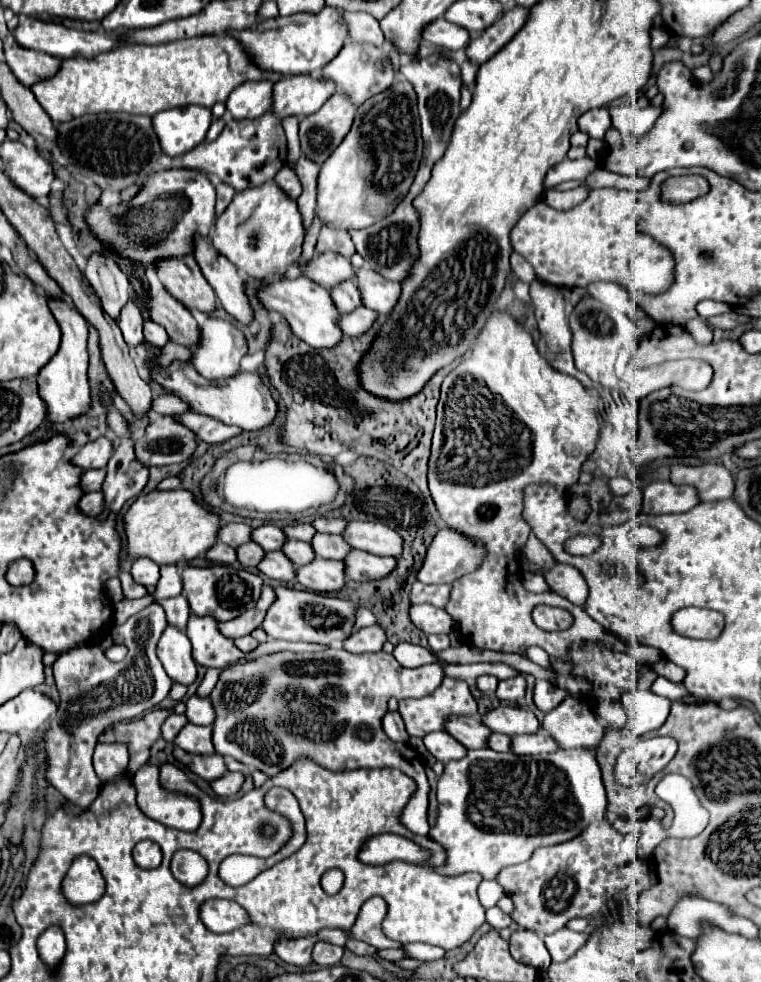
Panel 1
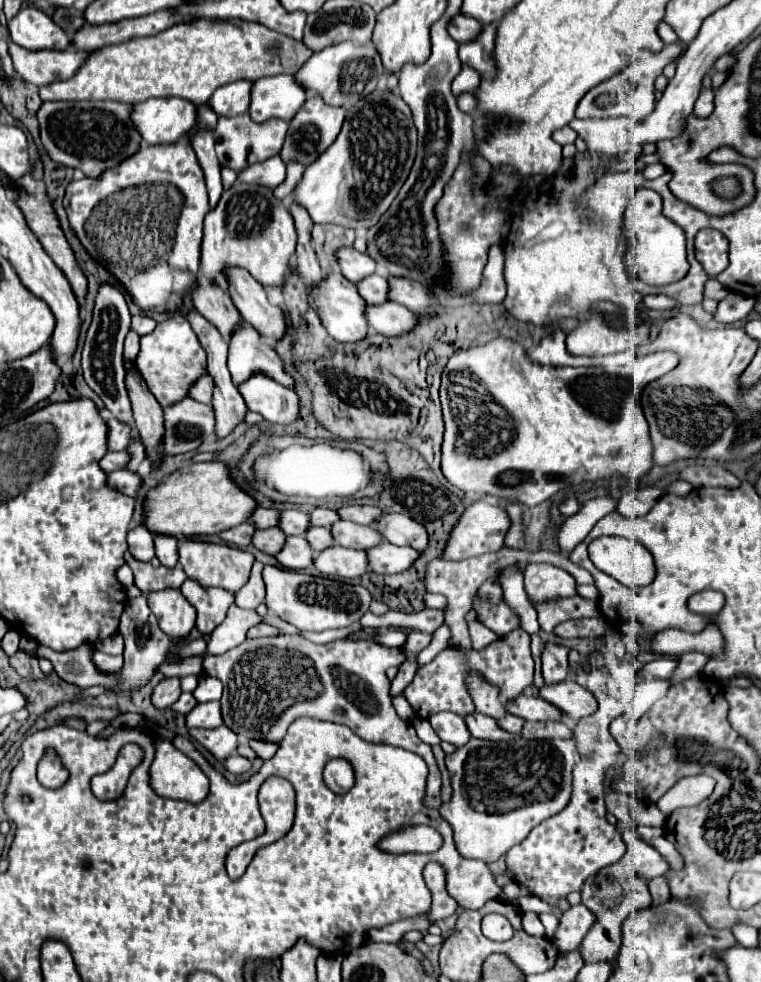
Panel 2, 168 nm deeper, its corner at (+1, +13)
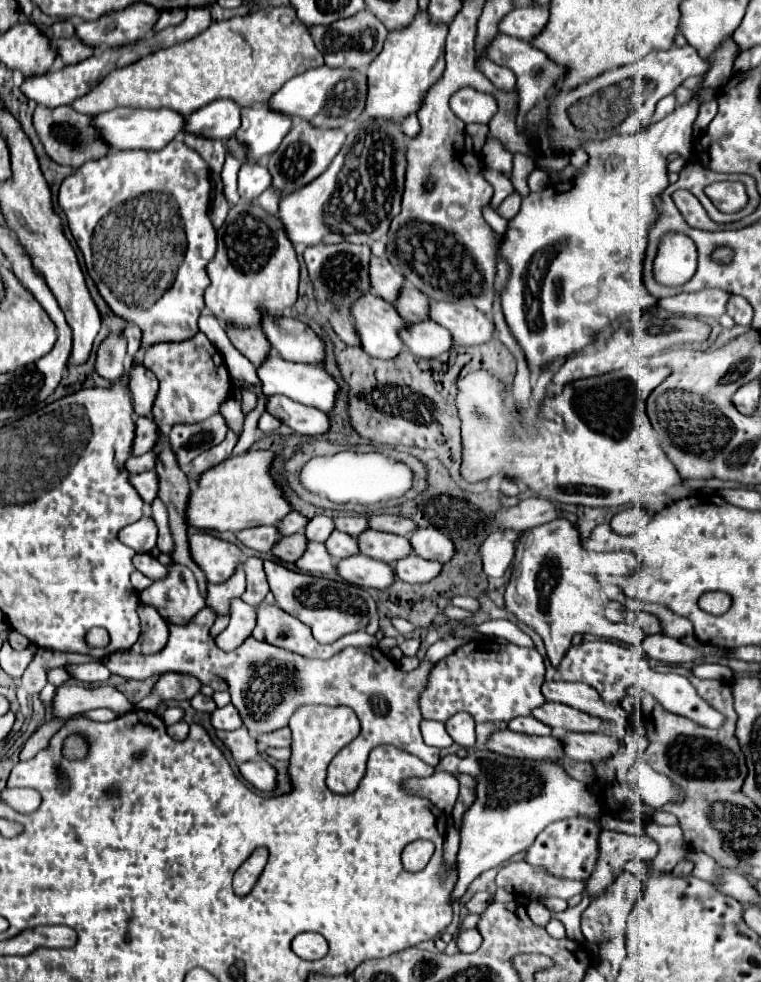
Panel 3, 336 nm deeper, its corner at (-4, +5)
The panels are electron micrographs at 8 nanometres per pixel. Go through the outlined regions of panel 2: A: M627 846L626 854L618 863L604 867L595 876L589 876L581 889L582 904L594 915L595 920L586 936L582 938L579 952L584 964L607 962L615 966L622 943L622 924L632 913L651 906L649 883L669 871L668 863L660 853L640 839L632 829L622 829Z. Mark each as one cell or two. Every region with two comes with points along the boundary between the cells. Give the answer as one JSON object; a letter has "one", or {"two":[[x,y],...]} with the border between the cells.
{"A":"one"}

